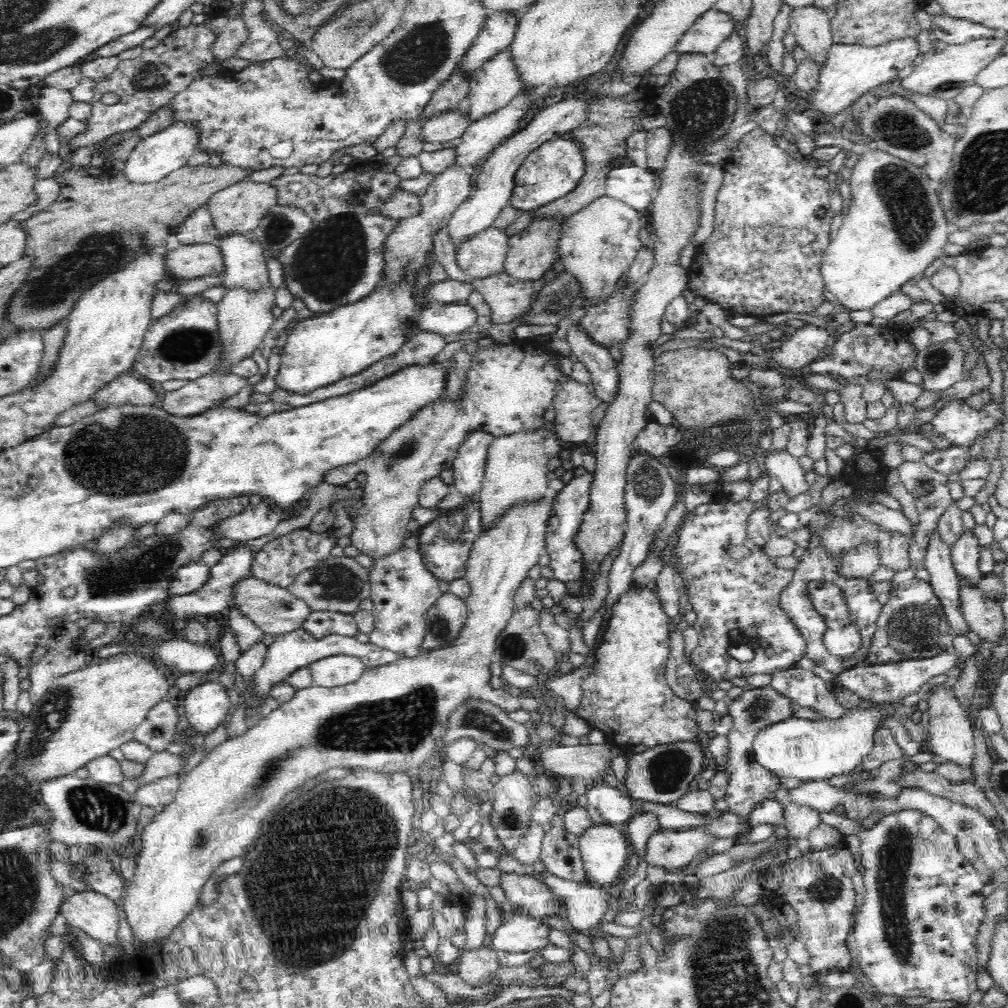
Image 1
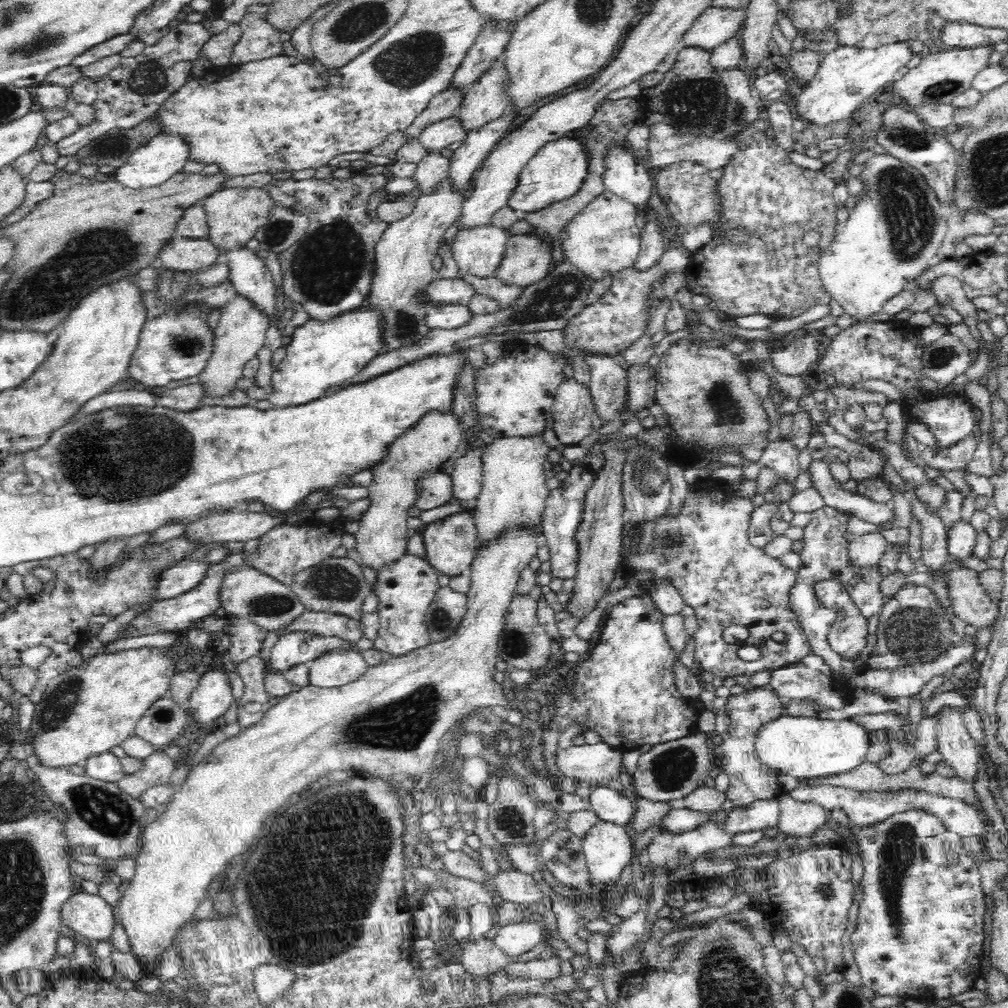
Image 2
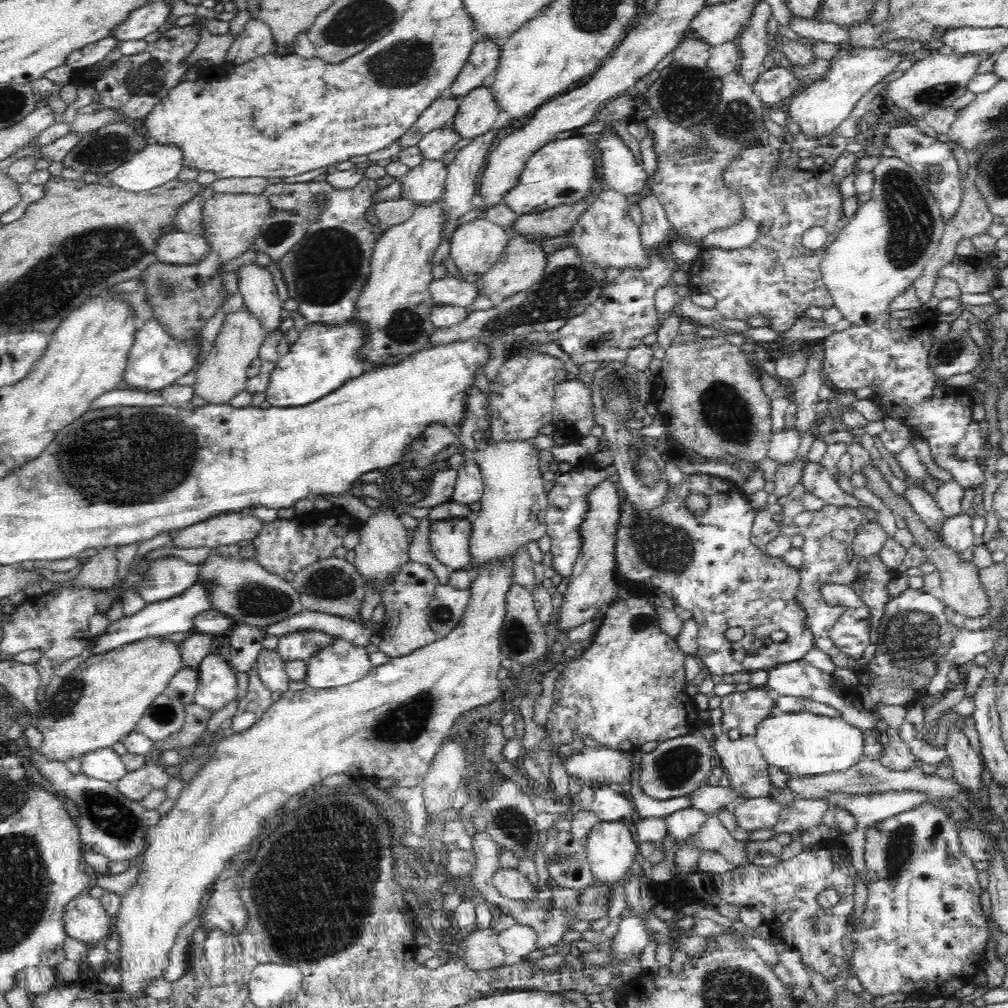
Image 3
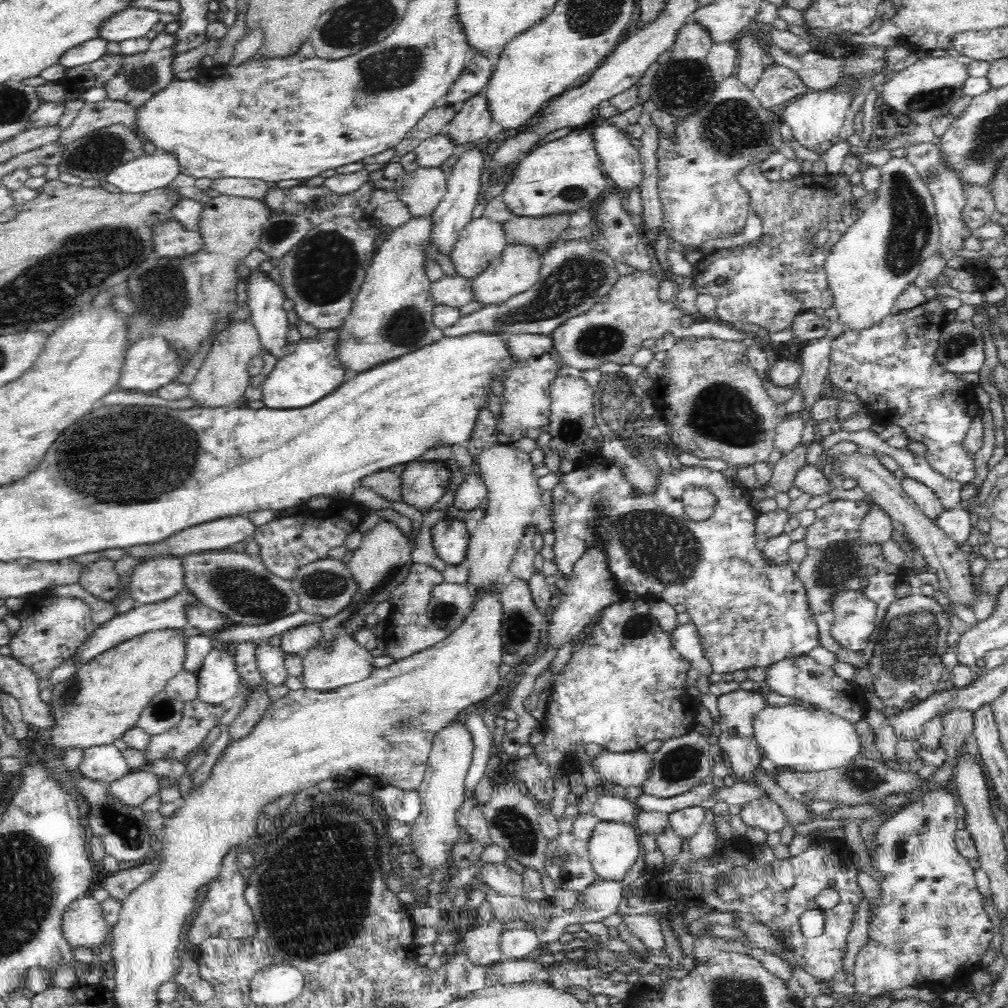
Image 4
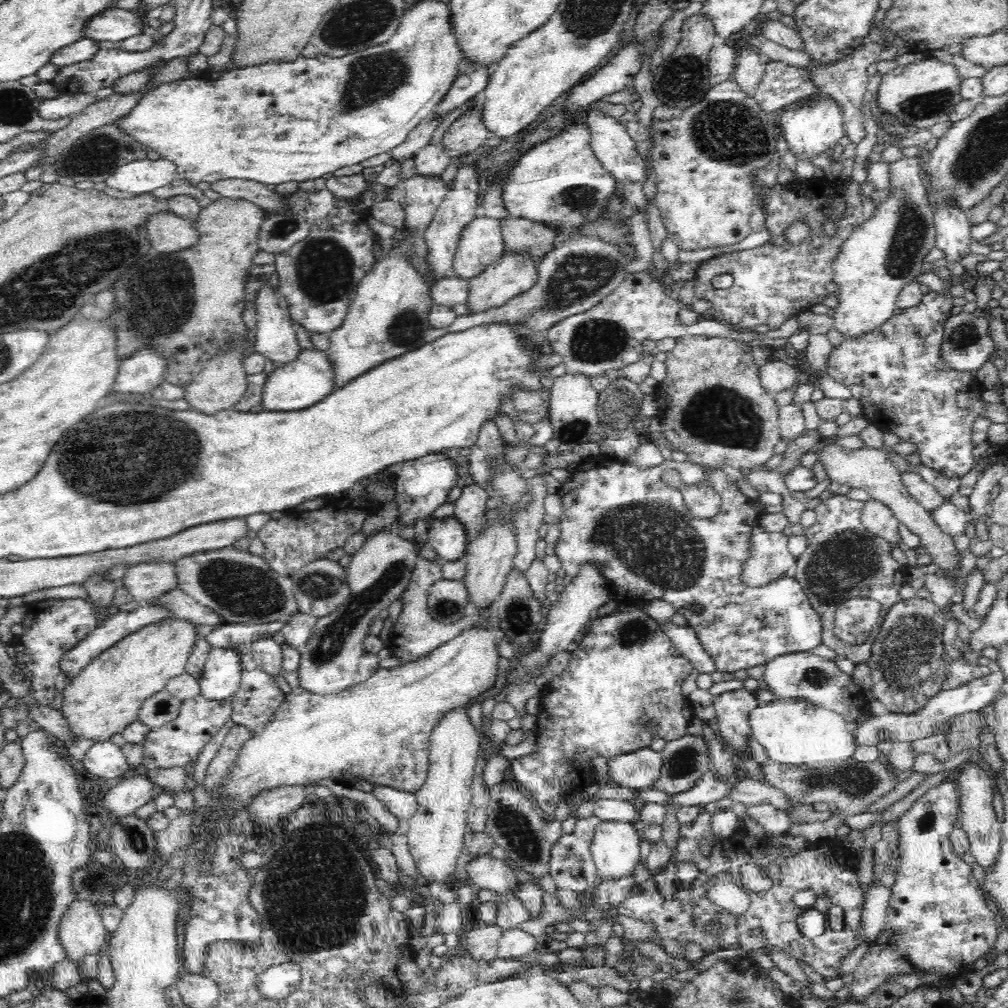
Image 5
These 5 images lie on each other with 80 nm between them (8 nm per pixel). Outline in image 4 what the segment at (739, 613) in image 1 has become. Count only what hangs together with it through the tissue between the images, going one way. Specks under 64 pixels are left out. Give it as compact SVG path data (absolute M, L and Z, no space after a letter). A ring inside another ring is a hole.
M600 461L599 464L594 466L584 466L584 468L574 469L569 474L562 474L558 478L558 484L554 486L554 490L550 493L552 498L549 505L552 506L552 519L551 528L554 529L554 542L553 550L555 554L554 562L558 567L558 570L564 574L564 576L571 576L573 574L574 563L580 558L580 555L592 546L594 542L592 535L592 521L596 518L595 506L599 502L608 503L608 518L605 519L605 524L600 526L600 532L603 532L604 539L607 540L607 553L608 561L610 561L610 571L616 579L621 591L621 600L640 600L640 599L657 599L670 604L678 613L688 613L691 616L691 621L696 625L698 633L700 633L701 647L703 648L703 655L710 662L713 672L716 674L724 674L724 672L736 672L736 670L750 670L750 668L768 668L776 662L782 662L787 658L798 658L799 656L808 655L808 652L813 648L818 648L819 633L817 632L817 626L814 622L812 613L808 609L808 601L806 601L806 594L803 582L797 575L797 571L792 568L792 564L778 563L776 561L768 560L762 554L762 548L760 549L755 543L754 530L756 526L756 518L760 512L756 511L753 507L753 498L750 491L747 488L742 488L736 484L733 478L726 478L722 472L712 472L705 467L698 466L684 466L682 470L673 470L661 475L661 486L654 497L642 497L638 491L632 491L632 487L624 481L620 469L612 466L608 466L606 462ZM688 488L693 489L705 489L708 490L714 497L716 497L716 508L714 508L713 514L709 518L696 521L690 519L685 511L683 502L683 493Z

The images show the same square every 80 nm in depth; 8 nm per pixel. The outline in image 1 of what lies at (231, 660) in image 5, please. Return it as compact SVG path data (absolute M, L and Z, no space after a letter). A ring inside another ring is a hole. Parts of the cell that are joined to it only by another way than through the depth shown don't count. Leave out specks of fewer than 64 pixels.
M208 680L191 688L183 700L184 716L200 734L212 734L231 715L229 696L222 683Z

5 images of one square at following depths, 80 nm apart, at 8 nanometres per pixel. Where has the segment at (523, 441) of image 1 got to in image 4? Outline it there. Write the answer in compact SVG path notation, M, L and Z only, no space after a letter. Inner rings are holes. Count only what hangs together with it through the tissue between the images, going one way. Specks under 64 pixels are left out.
M513 442L494 443L476 455L476 464L488 494L485 495L487 508L478 513L478 526L469 538L467 549L466 563L470 571L467 584L473 591L505 583L509 578L509 564L527 531L534 527L536 534L544 535L552 526L545 494L538 486L538 476L532 474L536 467L528 452Z

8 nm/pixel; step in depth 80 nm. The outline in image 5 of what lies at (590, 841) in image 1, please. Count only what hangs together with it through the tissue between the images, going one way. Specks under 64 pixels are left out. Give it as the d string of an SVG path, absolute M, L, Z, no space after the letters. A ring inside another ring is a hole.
M600 821L589 846L599 878L612 880L633 874L640 862L640 841L633 823Z

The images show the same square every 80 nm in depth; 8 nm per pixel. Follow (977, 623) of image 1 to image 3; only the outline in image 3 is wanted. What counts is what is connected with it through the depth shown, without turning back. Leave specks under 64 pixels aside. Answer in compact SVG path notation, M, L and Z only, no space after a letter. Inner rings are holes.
M867 469L863 476L868 479L866 480L866 488L881 498L882 501L887 502L889 509L896 515L899 515L905 521L907 520L907 529L913 535L915 543L924 551L927 562L932 563L936 570L940 572L941 586L944 591L942 601L945 603L945 606L951 608L956 614L960 614L960 616L966 616L966 618L970 618L970 620L980 620L981 618L985 622L986 614L990 612L990 600L979 581L978 567L970 562L962 561L959 557L960 554L952 552L950 547L944 542L944 538L940 541L938 535L930 533L930 531L924 527L924 523L918 519L918 515L916 515L914 509L910 507L910 503L908 503L905 496L898 496L894 493L878 469Z

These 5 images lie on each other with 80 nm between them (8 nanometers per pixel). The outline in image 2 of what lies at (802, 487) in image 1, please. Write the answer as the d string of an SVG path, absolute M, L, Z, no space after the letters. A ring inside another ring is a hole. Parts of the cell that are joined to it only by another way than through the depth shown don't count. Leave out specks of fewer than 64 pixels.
M779 437L767 444L759 462L763 467L772 468L779 481L795 487L798 476L800 476L800 472L802 473L798 456L798 451L789 443L788 437Z

